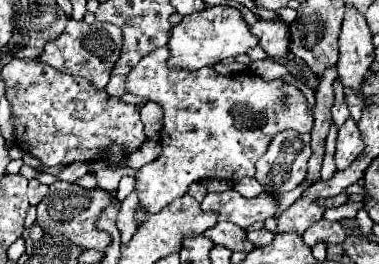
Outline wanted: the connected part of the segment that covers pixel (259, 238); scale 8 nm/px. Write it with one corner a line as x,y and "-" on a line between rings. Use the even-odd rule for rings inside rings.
262,228
262,230
256,230
256,232
248,232
248,240
252,244
256,244
256,246
266,246
266,244
270,244
274,240
274,234
270,230

